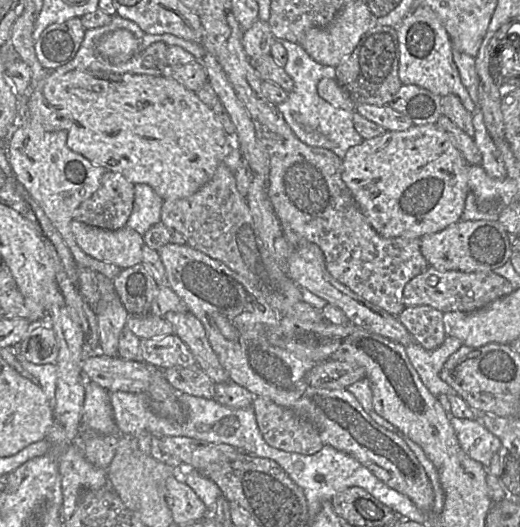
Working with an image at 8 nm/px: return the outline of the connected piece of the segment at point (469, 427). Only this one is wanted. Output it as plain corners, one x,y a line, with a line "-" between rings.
449,416
449,421
464,453
487,468
494,454
501,448
500,439
492,434
478,418

